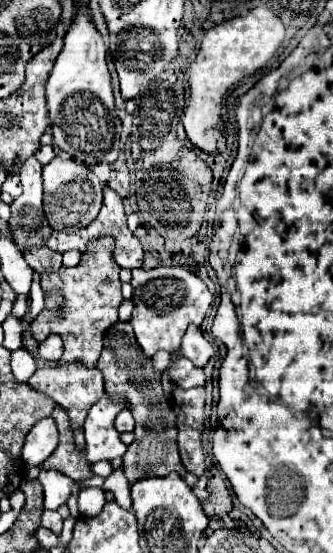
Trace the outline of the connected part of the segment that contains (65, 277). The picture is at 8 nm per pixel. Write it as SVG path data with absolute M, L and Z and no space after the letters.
M97 238L83 254L81 262L73 268L61 266L57 272L43 274L43 290L63 290L65 308L63 316L57 318L55 312L43 310L35 322L31 324L31 334L41 344L47 340L49 334L57 334L63 338L63 356L59 364L67 362L83 362L83 366L97 366L99 354L103 350L103 334L107 328L111 328L119 318L117 318L117 308L123 302L121 296L121 280L119 280L119 266L111 258L111 250L115 248L113 238Z

